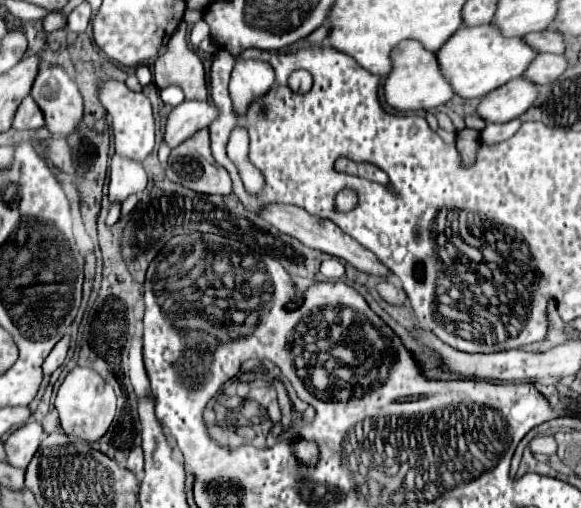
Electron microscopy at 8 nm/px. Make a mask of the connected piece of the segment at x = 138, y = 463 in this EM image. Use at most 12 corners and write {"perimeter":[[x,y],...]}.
{"perimeter":[[132,449],[126,469],[142,477],[142,449]]}

